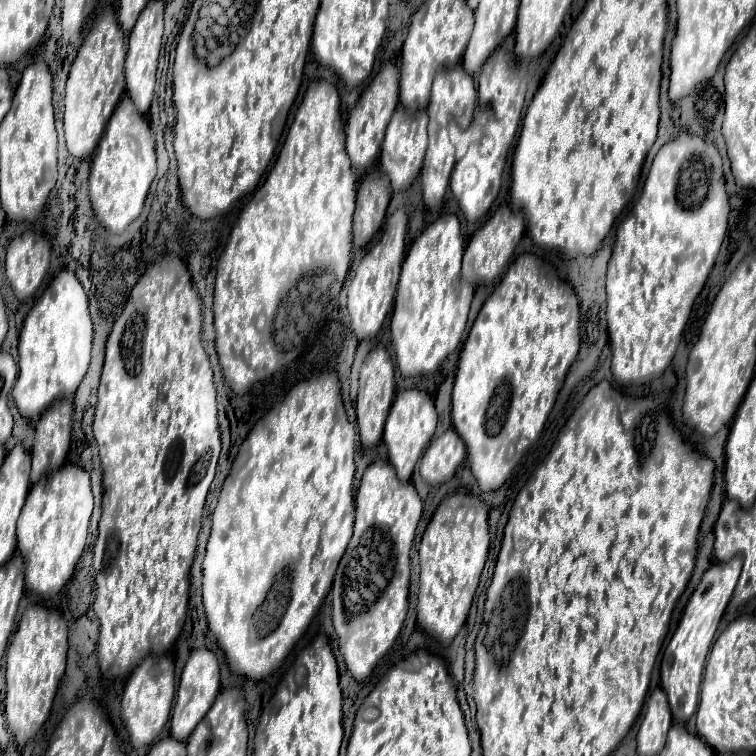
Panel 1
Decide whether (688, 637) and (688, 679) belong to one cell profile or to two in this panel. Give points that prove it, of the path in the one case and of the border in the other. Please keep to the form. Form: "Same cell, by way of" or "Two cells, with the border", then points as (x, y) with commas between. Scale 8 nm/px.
Same cell, by way of (689, 658)

